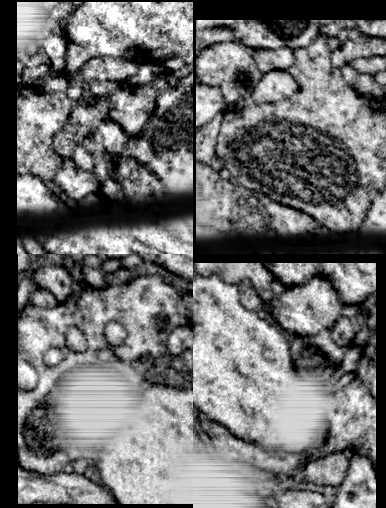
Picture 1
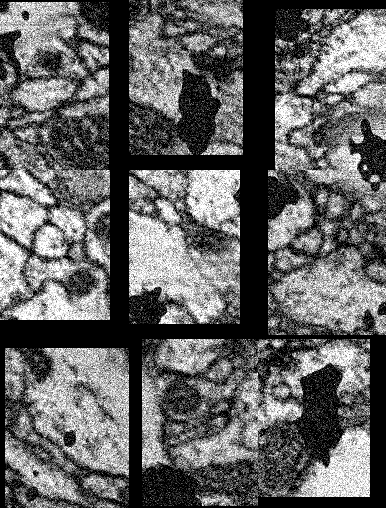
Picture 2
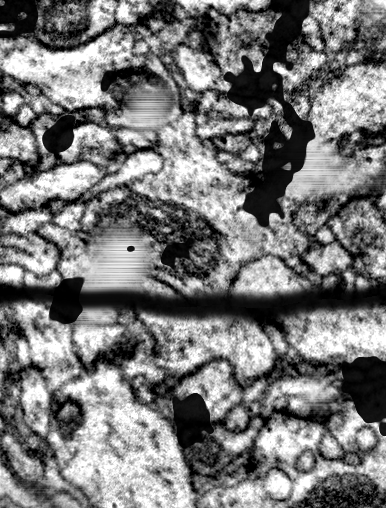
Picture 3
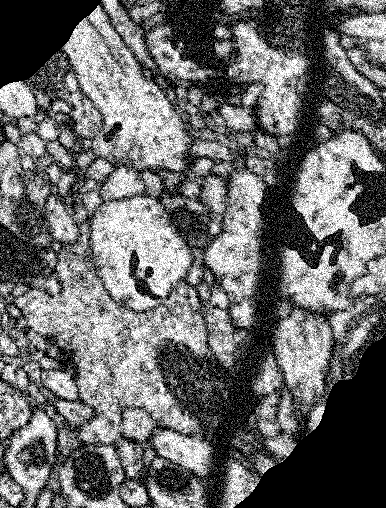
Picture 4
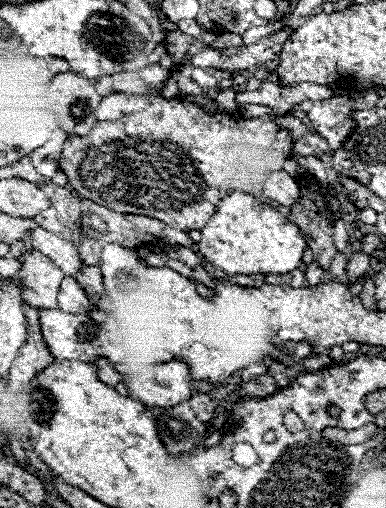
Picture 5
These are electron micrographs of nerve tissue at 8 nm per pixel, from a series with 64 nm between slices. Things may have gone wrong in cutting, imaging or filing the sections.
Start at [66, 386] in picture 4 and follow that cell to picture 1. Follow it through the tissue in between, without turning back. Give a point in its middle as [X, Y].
[368, 67]

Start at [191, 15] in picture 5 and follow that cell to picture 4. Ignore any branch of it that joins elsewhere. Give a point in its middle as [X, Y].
[38, 435]

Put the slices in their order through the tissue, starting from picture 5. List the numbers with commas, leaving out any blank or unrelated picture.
5, 1, 3, 2, 4

